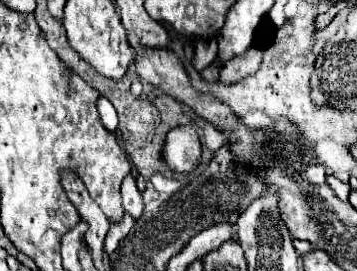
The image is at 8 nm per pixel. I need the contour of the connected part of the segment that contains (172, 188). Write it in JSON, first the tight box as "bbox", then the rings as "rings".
{"bbox":[149,174,181,194],"rings":[[[155,174],[155,176],[151,176],[149,178],[149,182],[153,184],[153,188],[159,192],[159,194],[175,194],[179,188],[181,188],[181,184],[177,182],[177,180],[169,180],[169,178],[165,178],[165,176],[161,176],[161,174]]]}

